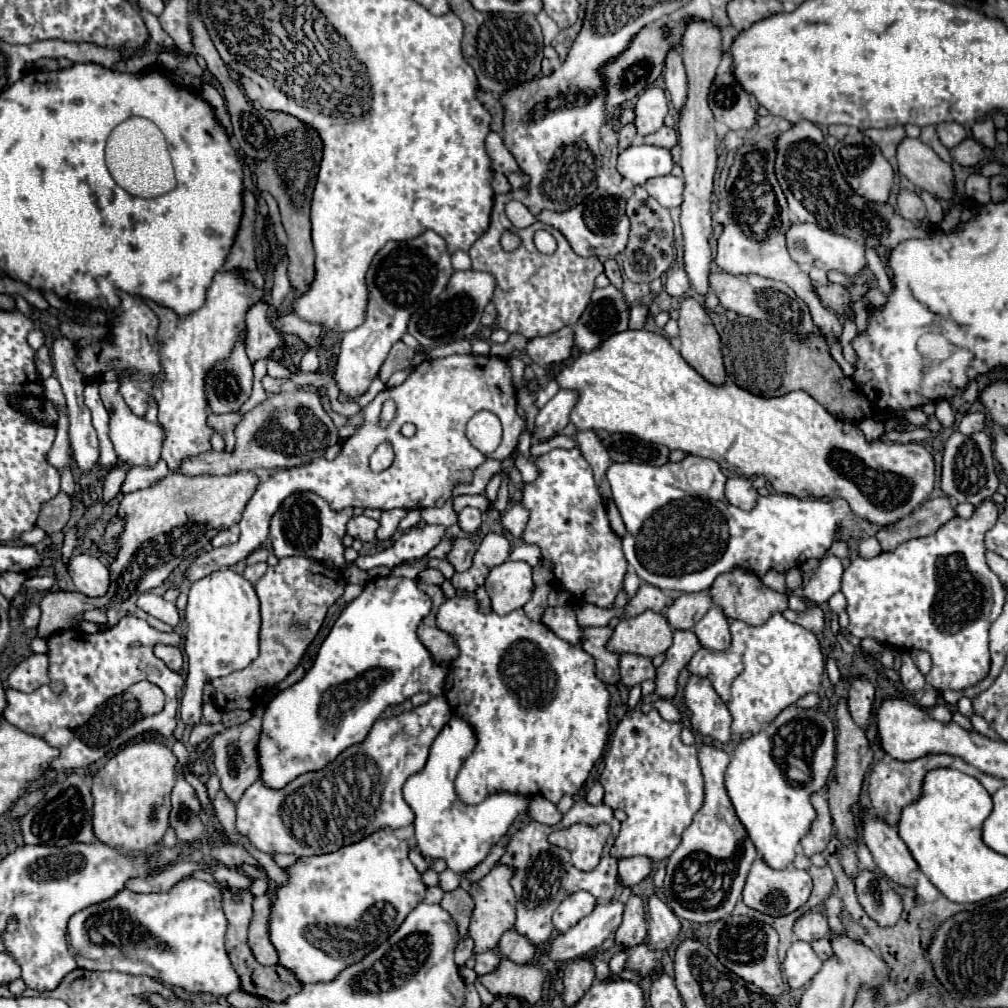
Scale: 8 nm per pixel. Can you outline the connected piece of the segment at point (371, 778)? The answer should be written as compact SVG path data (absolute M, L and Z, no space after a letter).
M439 694L433 696L427 704L415 706L411 712L403 712L387 720L377 720L363 742L349 746L319 772L301 774L281 790L271 790L261 780L251 784L245 790L243 798L237 802L239 832L245 834L255 848L269 854L285 852L295 856L313 856L313 854L335 852L341 846L359 842L379 828L395 830L413 824L413 812L403 800L401 788L409 776L423 770L423 766L427 764L429 748L449 718L451 718L451 706L447 706L447 698Z

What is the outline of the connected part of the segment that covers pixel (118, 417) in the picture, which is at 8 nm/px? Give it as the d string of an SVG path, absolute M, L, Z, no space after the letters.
M101 382L99 384L99 394L101 400L111 416L109 422L109 438L115 446L115 452L119 456L121 462L129 462L133 466L153 466L159 460L161 454L161 442L163 442L163 430L159 424L147 422L145 418L139 418L137 414L131 414L131 410L127 410L127 404L123 402L123 398L119 398L119 382Z

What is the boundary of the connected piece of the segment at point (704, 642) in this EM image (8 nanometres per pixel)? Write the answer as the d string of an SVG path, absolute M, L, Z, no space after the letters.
M711 606L711 610L695 624L693 634L697 636L701 646L709 650L727 650L731 644L729 636L729 620L723 616L719 606Z

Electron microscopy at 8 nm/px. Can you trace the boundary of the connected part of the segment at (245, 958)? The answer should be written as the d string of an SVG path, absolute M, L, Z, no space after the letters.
M223 888L223 900L225 900L225 904L223 904L225 906L225 916L229 920L225 946L227 946L231 964L235 966L237 974L241 976L241 988L249 994L255 994L255 996L261 996L261 998L267 998L267 1000L273 1000L273 1002L281 1002L287 996L299 992L301 984L299 984L299 980L295 978L293 972L285 970L283 966L263 966L263 964L259 964L253 958L253 954L247 946L247 926L249 926L249 920L251 920L251 900L253 900L253 896L251 894L241 894L239 900L235 900L231 896L231 890Z

